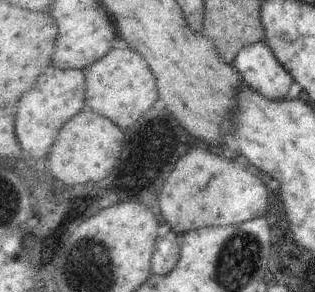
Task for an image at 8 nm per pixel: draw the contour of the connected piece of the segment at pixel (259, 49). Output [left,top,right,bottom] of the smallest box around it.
[233,40,296,100]

